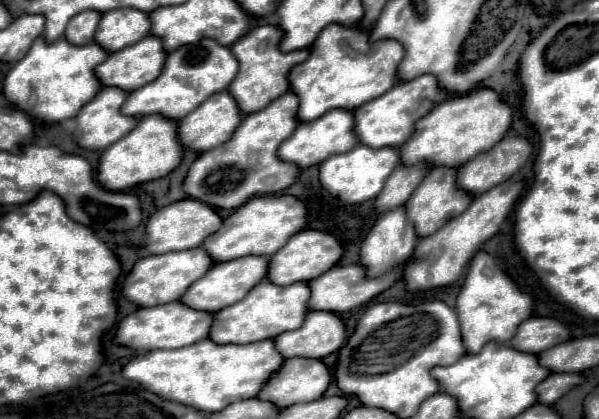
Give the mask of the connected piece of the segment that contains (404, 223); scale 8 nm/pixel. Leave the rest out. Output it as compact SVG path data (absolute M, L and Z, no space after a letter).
M397 207L377 219L377 223L371 227L367 233L367 239L363 239L359 247L359 265L365 269L365 277L381 277L385 275L391 267L403 263L415 249L417 245L417 233L413 225L405 217L405 209Z

